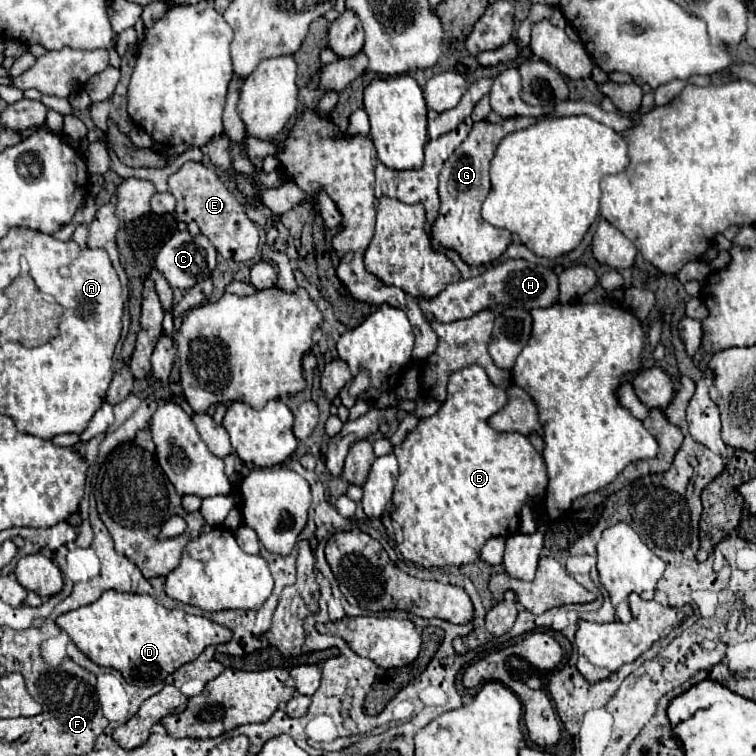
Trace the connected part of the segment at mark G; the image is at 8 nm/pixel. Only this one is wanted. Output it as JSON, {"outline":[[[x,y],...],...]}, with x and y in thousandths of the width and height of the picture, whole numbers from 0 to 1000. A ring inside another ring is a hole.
{"outline":[[[671,156],[660,164],[649,161],[628,161],[618,185],[594,206],[589,222],[581,233],[581,262],[583,275],[581,286],[570,299],[570,323],[575,331],[597,328],[602,331],[615,349],[631,354],[655,347],[676,323],[676,307],[655,302],[649,296],[639,296],[636,291],[636,270],[647,257],[647,217],[655,206],[660,188],[681,175],[708,164],[708,156]]]}

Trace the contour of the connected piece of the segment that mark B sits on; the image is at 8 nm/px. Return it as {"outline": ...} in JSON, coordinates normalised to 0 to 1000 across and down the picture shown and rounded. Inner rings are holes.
{"outline":[[[618,484],[594,497],[591,529],[583,534],[581,545],[554,556],[552,566],[544,569],[528,590],[519,589],[512,579],[496,583],[497,604],[522,598],[528,608],[528,635],[504,690],[536,741],[562,751],[623,746],[634,738],[634,730],[647,712],[671,712],[687,704],[694,667],[702,667],[710,680],[718,675],[724,651],[724,616],[718,603],[700,587],[697,577],[657,571],[647,563],[647,553],[668,534],[668,516],[649,508],[636,484]]]}

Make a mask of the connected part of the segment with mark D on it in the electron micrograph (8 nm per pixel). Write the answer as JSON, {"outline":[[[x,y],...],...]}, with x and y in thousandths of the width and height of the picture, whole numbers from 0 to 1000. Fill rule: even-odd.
{"outline":[[[139,780],[123,799],[81,812],[75,828],[91,839],[97,852],[126,878],[157,886],[171,905],[202,907],[237,881],[258,873],[274,854],[306,847],[306,833],[269,815],[253,815],[242,807],[224,807],[208,799],[197,786],[160,786]]]}

